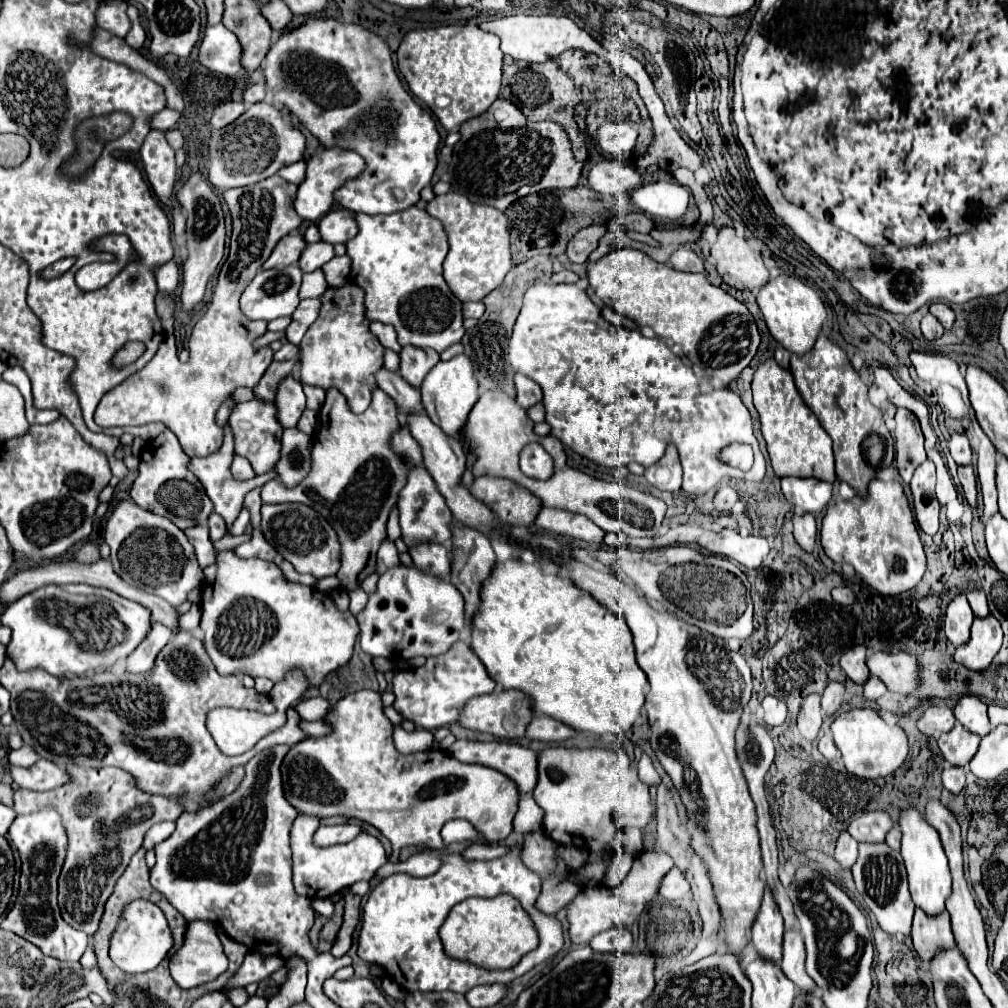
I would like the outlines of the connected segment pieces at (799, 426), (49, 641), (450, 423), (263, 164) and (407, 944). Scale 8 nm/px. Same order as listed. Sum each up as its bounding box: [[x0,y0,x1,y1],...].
[[753,359,835,483],[1,583,151,677],[421,355,479,441],[207,103,305,191],[357,843,563,993]]

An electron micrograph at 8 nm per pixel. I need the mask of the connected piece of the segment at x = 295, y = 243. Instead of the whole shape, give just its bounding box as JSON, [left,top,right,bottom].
[263,231,305,269]

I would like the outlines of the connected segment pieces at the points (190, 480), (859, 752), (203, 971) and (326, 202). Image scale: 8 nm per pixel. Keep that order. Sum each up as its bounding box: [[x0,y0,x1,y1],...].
[[131,431,213,529],[831,709,909,777],[169,921,228,989],[293,147,365,221]]

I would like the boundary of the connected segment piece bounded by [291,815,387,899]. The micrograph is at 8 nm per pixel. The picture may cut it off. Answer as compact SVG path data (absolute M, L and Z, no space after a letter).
M299 815L291 829L291 849L293 849L293 885L299 895L309 899L325 899L339 893L345 887L351 887L357 881L369 881L375 871L387 863L385 849L379 839L363 833L357 839L333 845L333 847L315 847L311 843L311 833L319 827L319 819L311 815Z

